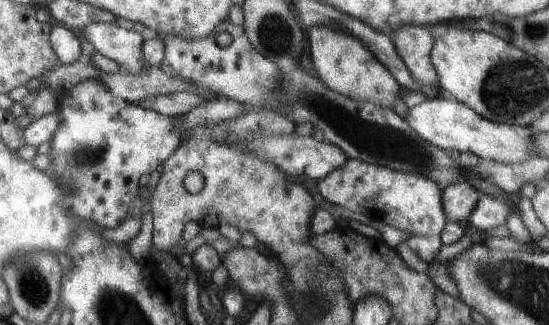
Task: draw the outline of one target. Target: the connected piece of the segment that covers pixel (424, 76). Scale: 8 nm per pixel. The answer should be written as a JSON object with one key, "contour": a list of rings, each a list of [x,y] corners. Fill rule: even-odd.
{"contour":[[[404,26],[394,32],[392,41],[410,75],[419,84],[439,88],[439,77],[431,62],[435,39],[430,29]]]}

